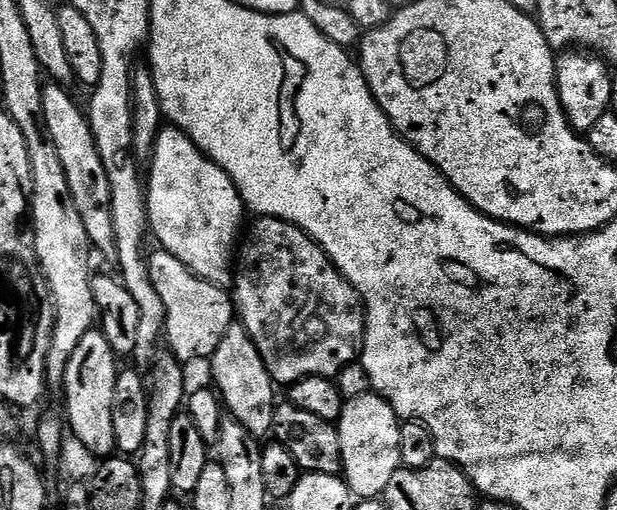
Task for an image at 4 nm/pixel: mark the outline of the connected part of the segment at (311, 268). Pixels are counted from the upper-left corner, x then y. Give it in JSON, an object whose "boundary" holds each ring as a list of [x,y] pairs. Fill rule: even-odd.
{"boundary":[[[258,216],[257,219],[255,219],[255,224],[251,226],[250,229],[247,230],[245,229],[244,235],[241,237],[240,243],[237,245],[236,248],[236,263],[233,265],[232,268],[232,289],[234,288],[234,312],[236,315],[238,315],[238,320],[240,323],[242,323],[242,328],[244,331],[244,336],[245,339],[249,340],[250,342],[250,347],[253,349],[253,351],[256,353],[258,351],[258,356],[257,359],[260,361],[262,359],[262,364],[264,367],[266,367],[266,372],[268,375],[271,376],[272,379],[275,380],[276,383],[278,384],[283,384],[283,386],[289,386],[292,384],[295,384],[298,380],[303,380],[305,376],[324,376],[327,378],[333,377],[333,372],[334,375],[336,373],[339,373],[343,368],[346,367],[347,364],[353,364],[355,363],[356,360],[356,332],[354,336],[354,304],[356,308],[356,293],[354,288],[344,279],[342,276],[341,272],[338,271],[337,266],[332,263],[330,260],[330,255],[320,247],[319,244],[317,244],[316,241],[311,238],[305,230],[302,228],[298,227],[297,224],[289,224],[286,220],[278,220],[274,216]]]}

